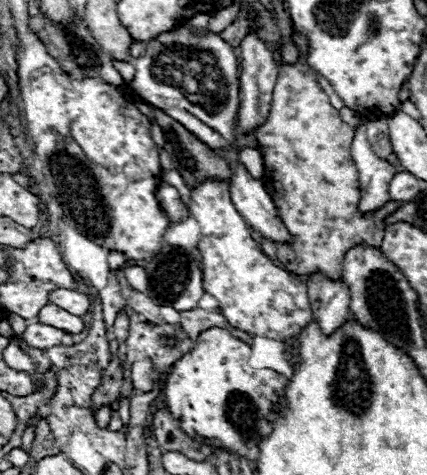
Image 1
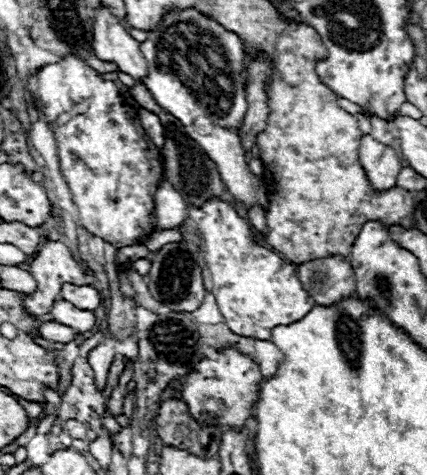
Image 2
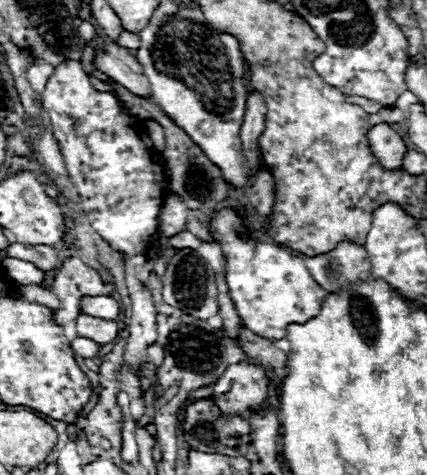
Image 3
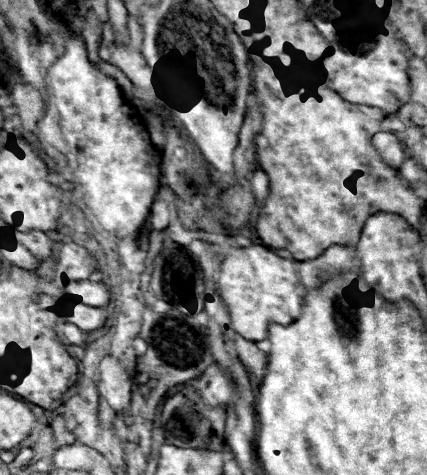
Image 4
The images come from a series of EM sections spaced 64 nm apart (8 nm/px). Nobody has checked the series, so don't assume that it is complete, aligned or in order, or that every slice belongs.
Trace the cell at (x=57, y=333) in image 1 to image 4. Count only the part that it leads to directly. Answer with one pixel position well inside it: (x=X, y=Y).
(x=76, y=336)

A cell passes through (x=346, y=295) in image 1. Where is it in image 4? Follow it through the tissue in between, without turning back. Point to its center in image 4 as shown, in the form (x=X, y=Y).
(x=316, y=272)

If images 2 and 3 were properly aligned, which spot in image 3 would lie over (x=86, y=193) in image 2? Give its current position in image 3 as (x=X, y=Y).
(x=93, y=206)

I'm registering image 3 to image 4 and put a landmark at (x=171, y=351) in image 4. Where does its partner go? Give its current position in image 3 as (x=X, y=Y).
(x=190, y=357)

